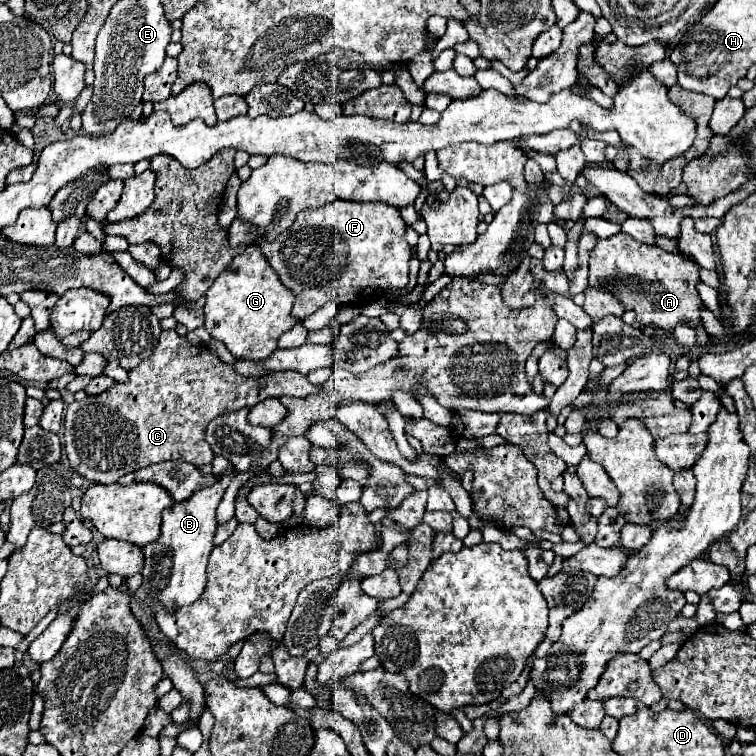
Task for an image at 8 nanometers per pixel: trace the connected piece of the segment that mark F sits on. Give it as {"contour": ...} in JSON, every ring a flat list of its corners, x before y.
{"contour":[[336,200,318,210,302,210,296,216,294,224,284,234,280,234,276,242,260,242,258,246,272,270,278,274,280,282,296,294,292,314,304,320,326,302,360,304,362,300,376,296,388,288,406,288,412,250,410,244,404,240,404,228,406,224,400,218,396,206,388,206,382,202,358,204]]}

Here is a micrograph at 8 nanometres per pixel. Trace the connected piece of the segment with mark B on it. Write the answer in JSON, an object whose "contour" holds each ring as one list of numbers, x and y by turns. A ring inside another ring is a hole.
{"contour":[[232,470,222,474,214,486,198,490,186,502,176,502,172,510,164,510,160,538,142,548,146,558,146,564,142,570,142,586,134,592,138,606,150,618,154,618,154,610,152,610,154,604,162,604,164,610,172,614,202,596,206,588,206,562,208,562,210,550,214,548,212,536,218,526,214,514,230,480,232,480]]}

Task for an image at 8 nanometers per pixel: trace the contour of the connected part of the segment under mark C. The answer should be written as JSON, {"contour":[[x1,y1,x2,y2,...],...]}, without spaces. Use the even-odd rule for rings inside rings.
{"contour":[[164,330,160,334,160,342,148,362,130,370,130,382,114,384,110,390,86,396,84,400,74,400,66,408,64,418,64,440,66,440,66,454,70,466,84,476,92,484,114,484,120,476,130,474,138,468,146,468,148,464,164,462,164,460,186,460,196,468,204,464,212,464,214,452,204,440,206,426,220,414,252,408,260,400,266,398,280,398,280,396,294,396,306,398,320,392,322,386,312,386,308,378,300,372,276,372,264,378,244,378,232,370,230,364,222,362,212,350,206,346,194,346,186,338,178,336,174,330]]}

